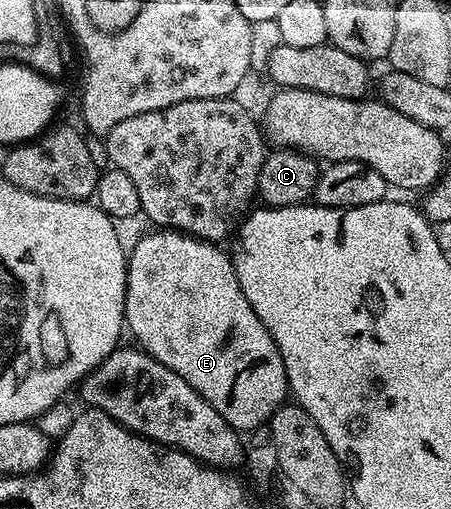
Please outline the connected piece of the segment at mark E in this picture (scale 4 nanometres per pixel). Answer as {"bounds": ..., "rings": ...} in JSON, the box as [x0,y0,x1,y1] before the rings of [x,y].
{"bounds":[125,228,288,431],"rings":[[[158,228],[155,234],[146,234],[131,249],[126,267],[126,321],[125,325],[134,333],[139,347],[152,355],[164,368],[172,368],[176,376],[184,376],[188,384],[235,431],[254,430],[258,425],[269,423],[279,406],[287,401],[288,387],[284,360],[260,316],[252,312],[248,296],[236,280],[231,255],[222,251],[221,245],[203,242],[179,230]]]}

